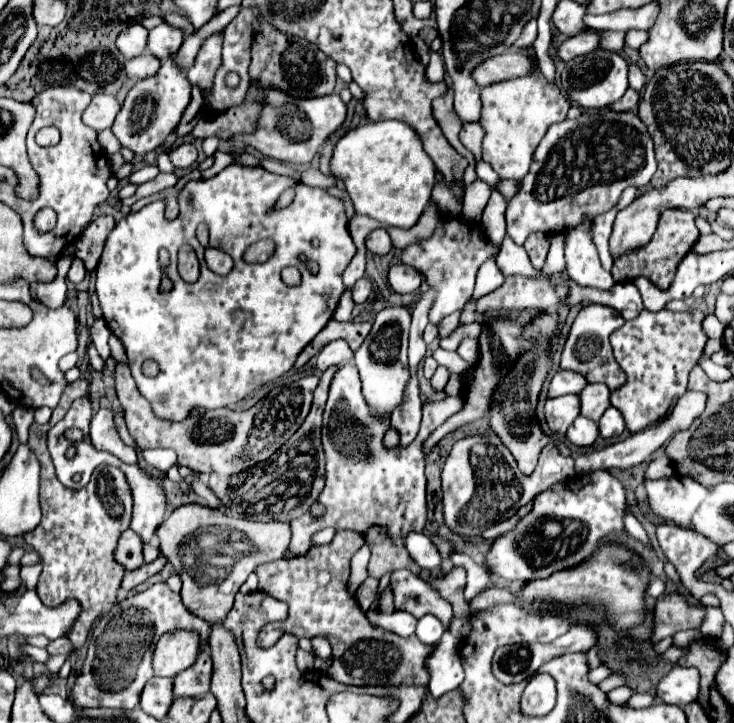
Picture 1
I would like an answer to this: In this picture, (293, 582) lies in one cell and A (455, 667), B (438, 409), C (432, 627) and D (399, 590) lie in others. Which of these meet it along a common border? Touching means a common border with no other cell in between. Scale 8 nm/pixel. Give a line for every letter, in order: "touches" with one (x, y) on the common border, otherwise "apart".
A: touches (427, 667)
B: touches (352, 531)
C: touches (422, 641)
D: apart

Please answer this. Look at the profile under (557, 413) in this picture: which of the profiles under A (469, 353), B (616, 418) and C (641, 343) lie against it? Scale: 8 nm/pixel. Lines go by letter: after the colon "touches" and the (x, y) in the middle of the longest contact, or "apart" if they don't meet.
A: apart
B: apart
C: apart

